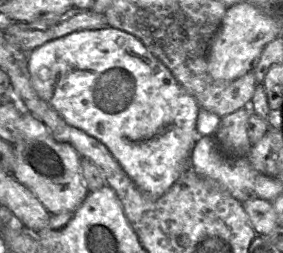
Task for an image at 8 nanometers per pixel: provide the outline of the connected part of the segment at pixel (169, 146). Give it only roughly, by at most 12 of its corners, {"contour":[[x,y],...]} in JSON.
{"contour":[[137,37],[33,49],[32,87],[153,197],[220,116]]}

